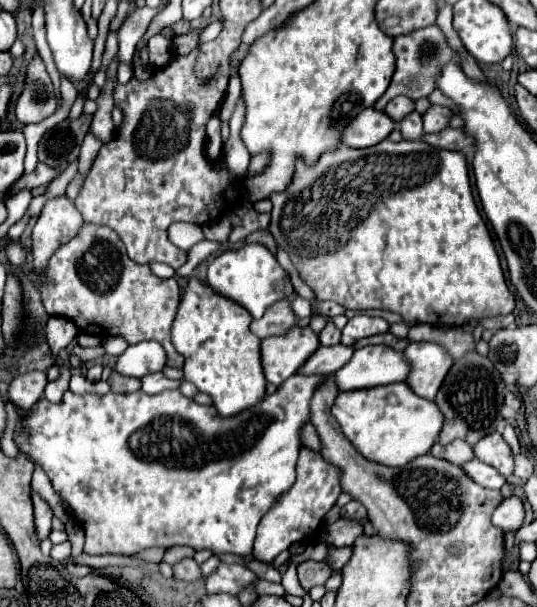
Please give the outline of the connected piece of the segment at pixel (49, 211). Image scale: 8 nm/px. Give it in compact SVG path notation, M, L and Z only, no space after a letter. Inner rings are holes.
M67 196L47 200L33 228L33 246L31 246L39 284L45 282L43 268L51 258L51 252L67 244L67 240L75 238L81 226L83 218L79 216L79 210L73 206L73 202Z

